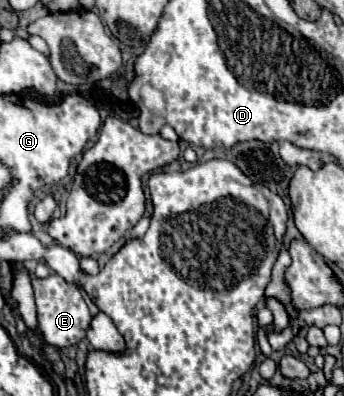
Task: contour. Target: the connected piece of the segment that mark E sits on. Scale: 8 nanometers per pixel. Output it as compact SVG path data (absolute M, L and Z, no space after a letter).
M28 272L32 276L32 288L36 298L36 310L38 310L38 326L36 334L50 346L66 348L72 344L78 344L86 336L86 328L90 326L90 312L88 306L80 294L80 288L72 282L66 282L58 274L50 274L48 278L36 278L34 272Z

